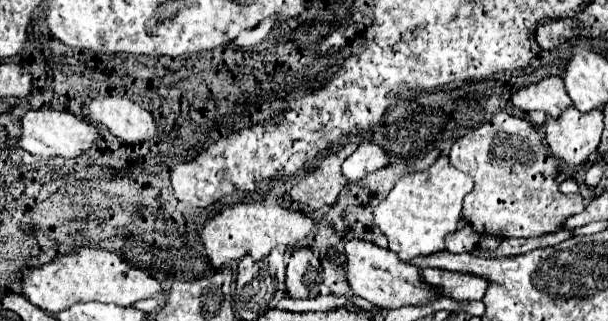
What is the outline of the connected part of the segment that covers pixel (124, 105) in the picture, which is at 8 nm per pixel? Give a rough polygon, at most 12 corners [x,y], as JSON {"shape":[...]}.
{"shape":[[125,97],[87,99],[85,119],[125,143],[157,137],[151,113]]}

